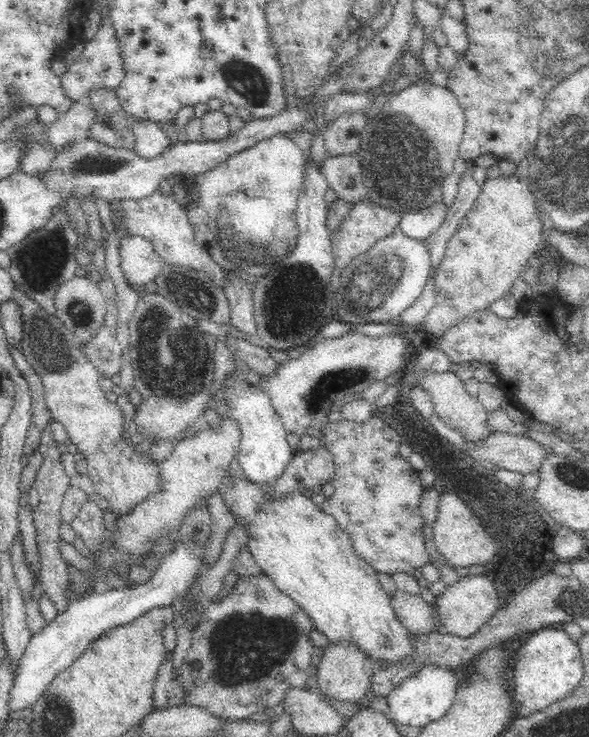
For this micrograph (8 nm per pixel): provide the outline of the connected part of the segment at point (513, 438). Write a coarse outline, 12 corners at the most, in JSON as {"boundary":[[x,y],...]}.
{"boundary":[[494,431],[467,440],[466,455],[485,467],[523,475],[556,454],[524,435]]}

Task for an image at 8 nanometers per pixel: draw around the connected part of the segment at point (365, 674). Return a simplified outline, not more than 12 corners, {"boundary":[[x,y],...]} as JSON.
{"boundary":[[353,640],[329,642],[314,664],[317,691],[354,704],[376,662]]}

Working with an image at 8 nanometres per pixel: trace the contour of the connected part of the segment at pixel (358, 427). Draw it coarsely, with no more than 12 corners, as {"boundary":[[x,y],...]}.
{"boundary":[[378,414],[328,422],[320,505],[376,572],[423,578],[426,487]]}

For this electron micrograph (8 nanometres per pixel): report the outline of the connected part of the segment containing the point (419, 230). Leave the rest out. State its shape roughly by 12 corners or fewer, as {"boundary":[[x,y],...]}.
{"boundary":[[442,198],[402,214],[399,228],[426,240],[440,228],[447,210]]}

